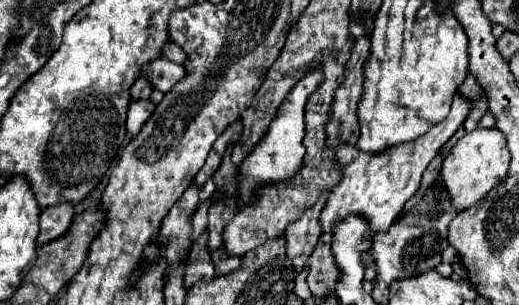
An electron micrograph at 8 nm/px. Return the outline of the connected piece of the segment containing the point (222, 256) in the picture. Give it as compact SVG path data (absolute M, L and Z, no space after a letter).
M216 249L212 251L212 263L216 269L216 277L220 277L230 271L236 271L240 267L240 257L232 257L232 255L226 255L224 249Z

